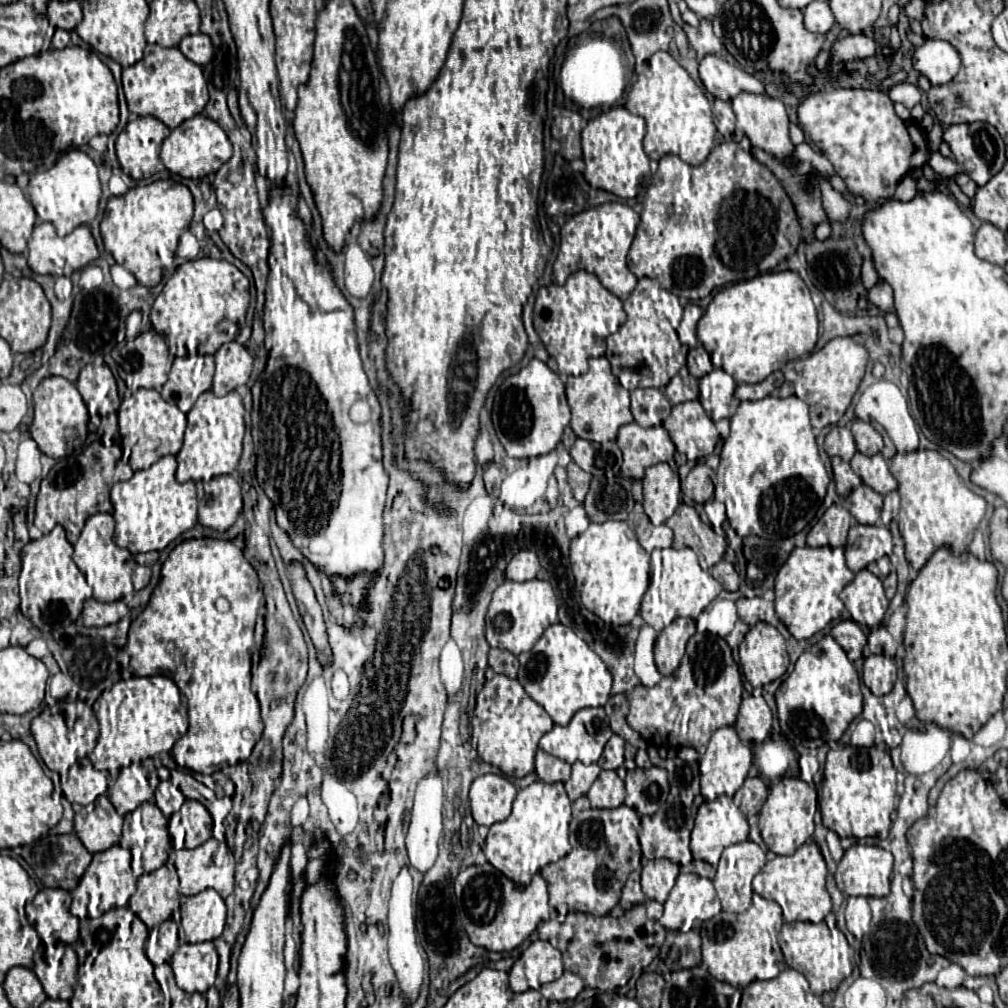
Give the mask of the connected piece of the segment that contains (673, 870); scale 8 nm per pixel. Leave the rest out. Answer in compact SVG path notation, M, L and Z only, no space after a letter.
M666 858L650 860L642 868L642 892L650 900L664 902L674 886L678 874L680 874L678 864L666 860Z

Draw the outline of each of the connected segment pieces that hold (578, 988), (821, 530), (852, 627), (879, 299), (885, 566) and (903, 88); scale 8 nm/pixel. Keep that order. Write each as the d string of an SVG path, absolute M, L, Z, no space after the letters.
M564 972L562 978L544 984L540 988L540 994L546 1000L564 1002L564 1000L574 1000L582 990L584 990L584 980L574 972Z
M830 506L826 514L818 520L818 524L808 534L808 546L846 546L848 530L852 526L852 516L842 506Z
M842 620L838 622L834 628L832 628L832 638L844 648L846 656L854 662L858 658L862 658L862 652L864 652L864 646L866 646L866 634L862 632L862 628L852 622L852 620Z
M878 280L876 286L870 288L868 300L870 300L872 304L876 304L876 306L878 306L880 310L884 310L884 312L894 310L894 304L892 304L892 288L890 288L890 284L884 282L884 280Z
M886 558L879 559L877 561L877 565L876 562L872 562L872 564L868 566L868 570L870 570L870 572L874 572L876 576L883 580L891 572L891 561Z
M904 82L904 84L892 86L888 96L890 96L892 102L902 102L906 108L914 108L916 102L920 102L920 88L914 86L914 84Z

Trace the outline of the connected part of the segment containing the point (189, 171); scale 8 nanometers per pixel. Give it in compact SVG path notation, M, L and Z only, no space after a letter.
M198 114L182 122L182 126L174 128L172 134L164 140L162 152L160 152L162 164L172 174L178 174L182 178L204 178L210 172L216 172L224 162L228 162L230 156L232 156L232 144L228 136L214 120L210 120L204 114Z

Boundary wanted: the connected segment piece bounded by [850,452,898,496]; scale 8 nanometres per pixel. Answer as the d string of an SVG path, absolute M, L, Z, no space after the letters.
M860 452L854 454L852 462L850 462L852 470L862 478L862 482L866 486L870 486L872 490L876 490L878 494L888 494L892 490L898 490L898 482L896 478L890 474L888 464L884 460L882 454L874 454L874 456L864 456Z

